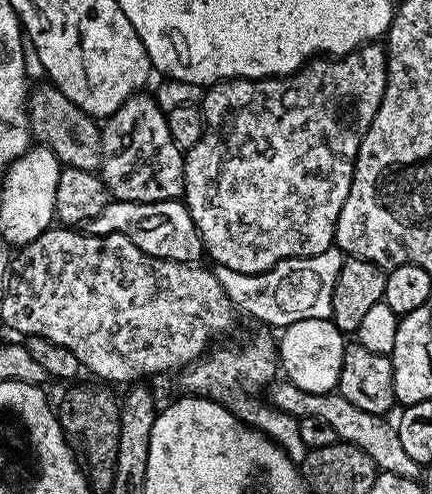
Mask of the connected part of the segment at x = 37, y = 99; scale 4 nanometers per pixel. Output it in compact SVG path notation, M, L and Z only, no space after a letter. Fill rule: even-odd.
M36 86L27 97L27 120L32 140L40 147L49 148L63 167L98 172L103 166L103 132L96 116L85 113L69 101L59 87L43 86Z

